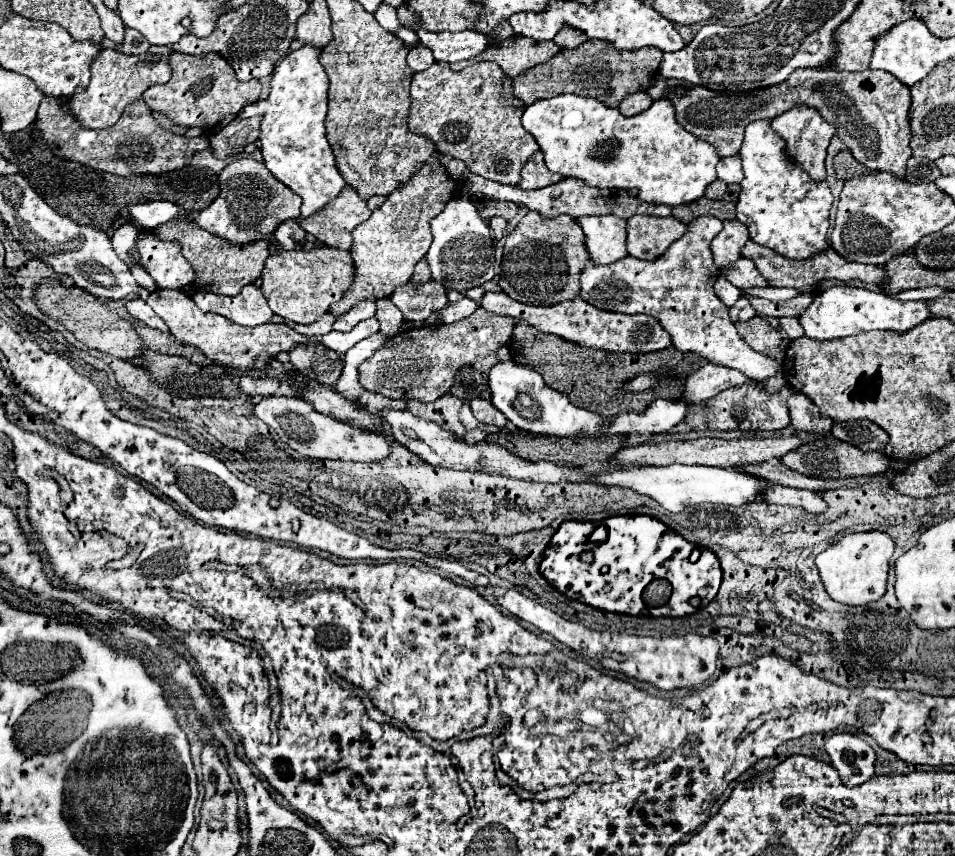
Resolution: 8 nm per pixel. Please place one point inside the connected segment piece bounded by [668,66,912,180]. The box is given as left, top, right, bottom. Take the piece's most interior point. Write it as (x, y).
(868, 109)

